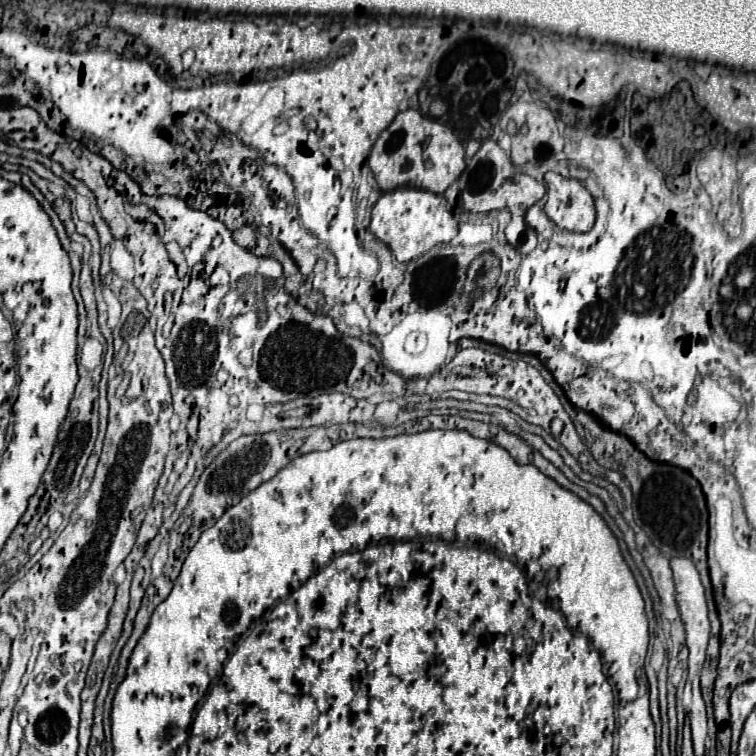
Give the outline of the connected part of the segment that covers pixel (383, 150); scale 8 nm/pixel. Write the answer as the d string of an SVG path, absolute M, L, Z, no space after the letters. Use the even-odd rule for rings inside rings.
M406 109L400 111L376 139L368 157L368 167L372 169L378 189L384 193L402 185L444 193L462 175L466 163L462 143L446 125L432 121L414 109Z

